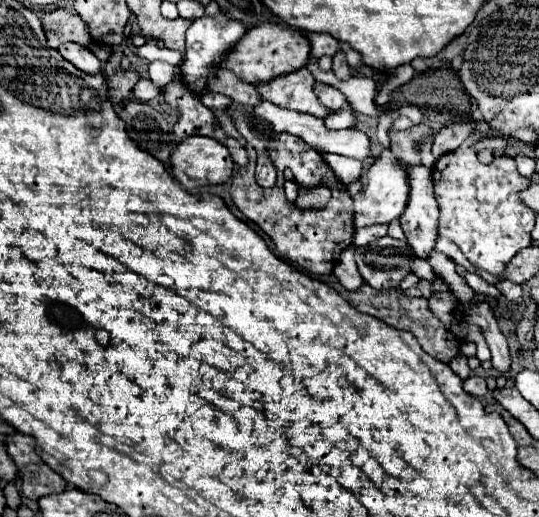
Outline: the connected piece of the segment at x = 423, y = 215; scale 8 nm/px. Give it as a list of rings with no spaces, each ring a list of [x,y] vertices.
[[[408,166],[408,176],[412,190],[406,212],[400,216],[400,224],[414,254],[418,258],[428,258],[440,236],[440,210],[432,190],[432,170],[426,166]]]

